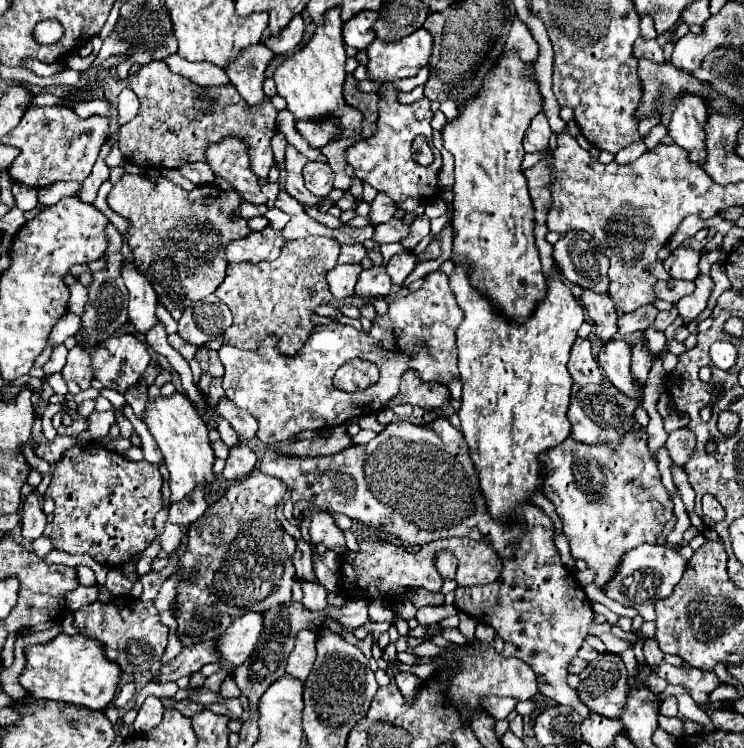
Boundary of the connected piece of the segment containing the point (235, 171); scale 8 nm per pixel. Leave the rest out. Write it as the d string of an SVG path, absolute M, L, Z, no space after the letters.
M225 137L205 149L205 161L215 173L229 181L243 201L253 205L265 205L267 197L261 193L259 177L249 163L249 145L239 137Z

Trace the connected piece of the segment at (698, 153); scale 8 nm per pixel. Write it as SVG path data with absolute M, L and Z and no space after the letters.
M683 93L677 99L671 123L669 123L669 135L673 141L683 147L689 153L689 159L693 163L699 163L705 159L705 119L707 119L707 107L701 95L697 93Z

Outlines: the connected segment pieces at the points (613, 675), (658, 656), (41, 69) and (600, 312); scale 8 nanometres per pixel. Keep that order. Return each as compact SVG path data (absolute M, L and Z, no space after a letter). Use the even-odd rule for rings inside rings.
M601 653L581 673L577 693L591 711L605 717L621 717L627 689L627 671L621 657Z
M653 637L653 639L647 639L647 641L643 643L643 653L645 653L647 663L651 663L651 665L659 665L661 659L663 659L663 653L661 653L655 637Z
M30 57L22 61L21 67L28 68L33 71L37 76L46 77L55 74L65 68L65 63L63 60L63 67L60 62L55 62L53 64L45 64L37 59L32 59Z
M585 291L581 295L581 303L587 309L587 315L595 321L597 329L593 331L603 343L617 337L617 313L609 295L597 295L595 291Z

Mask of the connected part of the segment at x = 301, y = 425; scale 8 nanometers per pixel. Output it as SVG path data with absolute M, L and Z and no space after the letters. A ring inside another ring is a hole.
M441 269L427 273L423 281L425 283L417 291L389 299L387 313L375 315L373 327L363 331L363 337L355 327L329 323L317 325L307 343L291 357L279 353L273 343L273 335L263 339L255 351L241 351L237 347L223 345L219 349L219 359L225 365L225 395L237 407L255 415L259 421L255 437L269 447L279 441L293 441L301 431L323 431L353 417L377 413L397 395L399 381L405 371L415 371L425 383L435 381L449 385L453 379L459 379L455 331L463 321L463 311L455 303L447 275ZM357 357L369 359L379 367L379 383L357 393L337 391L331 385L335 371Z

